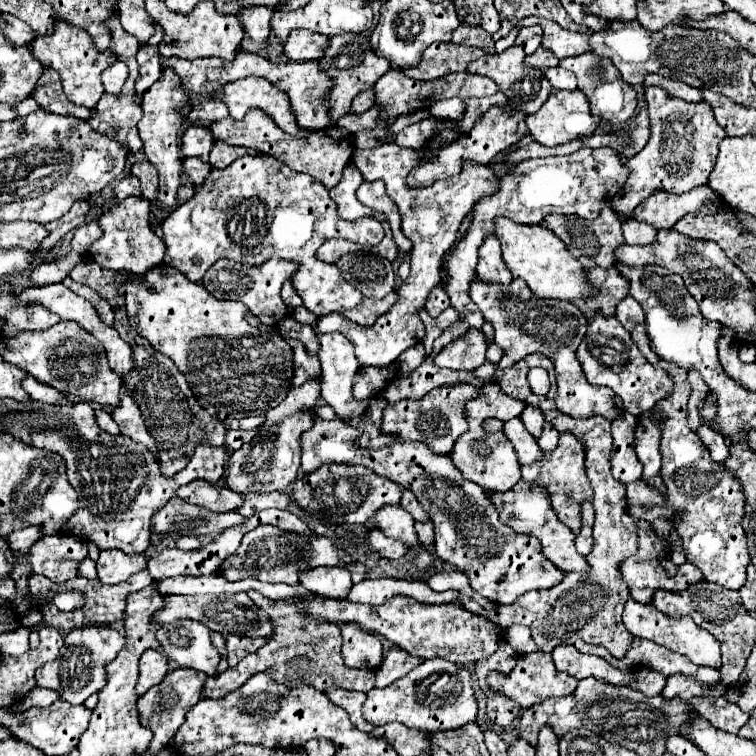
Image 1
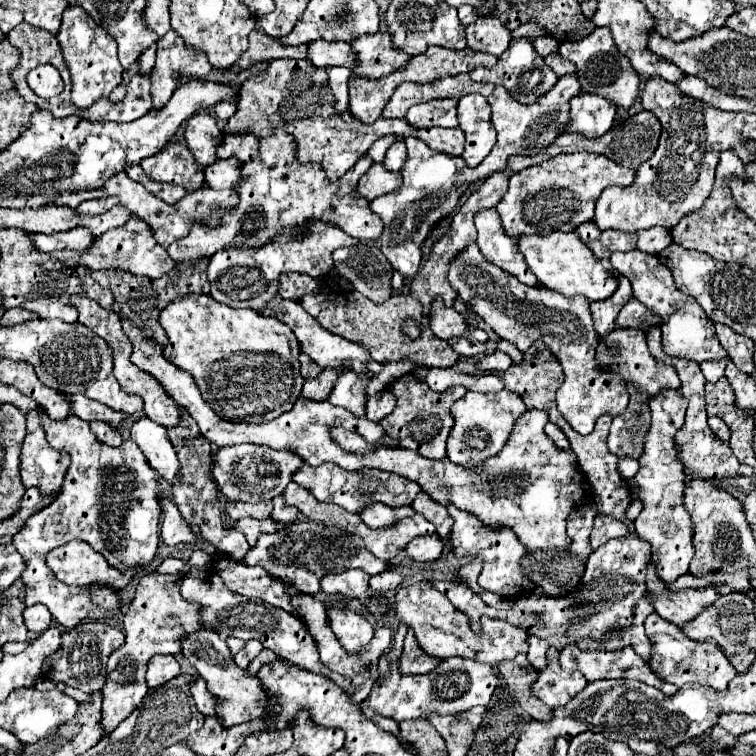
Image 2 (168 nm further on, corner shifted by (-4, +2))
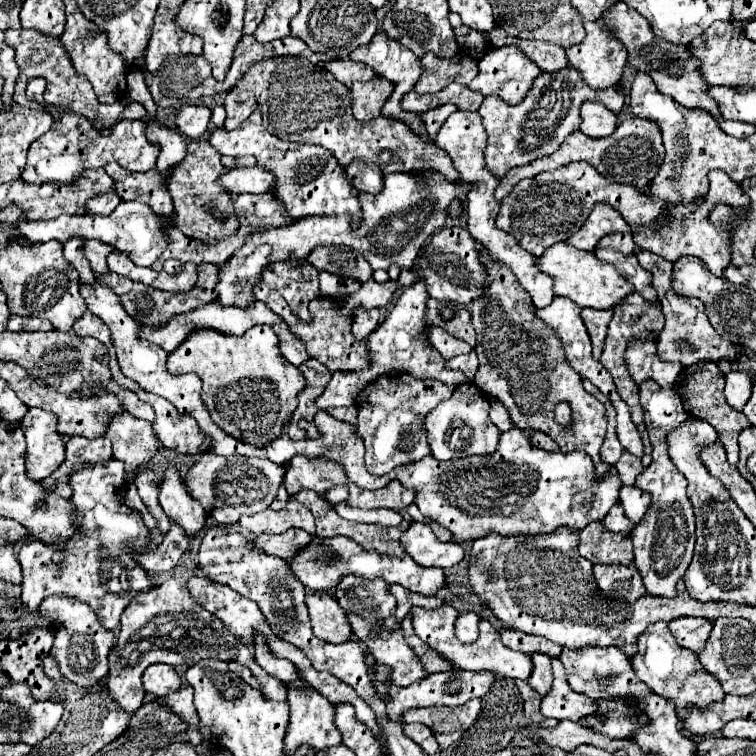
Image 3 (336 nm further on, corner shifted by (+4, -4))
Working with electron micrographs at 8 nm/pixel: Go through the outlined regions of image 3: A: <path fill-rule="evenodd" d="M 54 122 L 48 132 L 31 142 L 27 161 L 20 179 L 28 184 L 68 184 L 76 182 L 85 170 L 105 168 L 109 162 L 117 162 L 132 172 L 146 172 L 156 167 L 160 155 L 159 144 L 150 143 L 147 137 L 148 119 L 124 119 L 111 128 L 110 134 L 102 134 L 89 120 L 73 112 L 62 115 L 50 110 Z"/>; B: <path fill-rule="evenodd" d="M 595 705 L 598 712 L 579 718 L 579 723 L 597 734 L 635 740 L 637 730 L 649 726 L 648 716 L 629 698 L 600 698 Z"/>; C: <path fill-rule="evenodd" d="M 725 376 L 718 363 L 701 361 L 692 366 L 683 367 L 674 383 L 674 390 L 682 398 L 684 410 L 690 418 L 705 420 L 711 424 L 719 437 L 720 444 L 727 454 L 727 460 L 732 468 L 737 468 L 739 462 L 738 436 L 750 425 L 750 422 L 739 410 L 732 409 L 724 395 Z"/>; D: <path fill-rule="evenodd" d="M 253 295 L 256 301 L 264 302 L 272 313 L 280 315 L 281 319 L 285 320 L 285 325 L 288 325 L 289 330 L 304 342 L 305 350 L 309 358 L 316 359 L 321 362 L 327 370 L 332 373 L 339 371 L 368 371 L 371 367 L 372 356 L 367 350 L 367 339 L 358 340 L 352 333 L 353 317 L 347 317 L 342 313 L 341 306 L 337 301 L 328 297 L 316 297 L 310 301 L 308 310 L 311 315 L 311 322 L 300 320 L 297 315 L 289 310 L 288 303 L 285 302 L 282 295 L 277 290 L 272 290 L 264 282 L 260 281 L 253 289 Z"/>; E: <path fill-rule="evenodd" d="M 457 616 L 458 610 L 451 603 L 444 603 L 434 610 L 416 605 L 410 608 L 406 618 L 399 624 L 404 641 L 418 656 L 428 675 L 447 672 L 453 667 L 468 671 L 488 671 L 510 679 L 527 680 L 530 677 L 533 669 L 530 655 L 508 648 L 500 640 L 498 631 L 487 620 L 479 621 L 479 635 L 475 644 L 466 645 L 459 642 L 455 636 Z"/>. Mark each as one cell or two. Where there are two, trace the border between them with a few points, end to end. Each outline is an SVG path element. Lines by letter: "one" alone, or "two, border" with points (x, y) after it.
A: one
B: one
C: one
D: one
E: two, border (409, 612), (413, 631), (453, 666)

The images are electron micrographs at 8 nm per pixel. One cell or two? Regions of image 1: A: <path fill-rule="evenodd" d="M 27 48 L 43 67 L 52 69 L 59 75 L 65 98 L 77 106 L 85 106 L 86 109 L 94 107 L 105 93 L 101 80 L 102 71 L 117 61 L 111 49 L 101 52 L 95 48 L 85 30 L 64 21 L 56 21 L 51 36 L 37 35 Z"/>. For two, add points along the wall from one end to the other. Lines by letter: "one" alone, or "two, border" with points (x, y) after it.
A: one

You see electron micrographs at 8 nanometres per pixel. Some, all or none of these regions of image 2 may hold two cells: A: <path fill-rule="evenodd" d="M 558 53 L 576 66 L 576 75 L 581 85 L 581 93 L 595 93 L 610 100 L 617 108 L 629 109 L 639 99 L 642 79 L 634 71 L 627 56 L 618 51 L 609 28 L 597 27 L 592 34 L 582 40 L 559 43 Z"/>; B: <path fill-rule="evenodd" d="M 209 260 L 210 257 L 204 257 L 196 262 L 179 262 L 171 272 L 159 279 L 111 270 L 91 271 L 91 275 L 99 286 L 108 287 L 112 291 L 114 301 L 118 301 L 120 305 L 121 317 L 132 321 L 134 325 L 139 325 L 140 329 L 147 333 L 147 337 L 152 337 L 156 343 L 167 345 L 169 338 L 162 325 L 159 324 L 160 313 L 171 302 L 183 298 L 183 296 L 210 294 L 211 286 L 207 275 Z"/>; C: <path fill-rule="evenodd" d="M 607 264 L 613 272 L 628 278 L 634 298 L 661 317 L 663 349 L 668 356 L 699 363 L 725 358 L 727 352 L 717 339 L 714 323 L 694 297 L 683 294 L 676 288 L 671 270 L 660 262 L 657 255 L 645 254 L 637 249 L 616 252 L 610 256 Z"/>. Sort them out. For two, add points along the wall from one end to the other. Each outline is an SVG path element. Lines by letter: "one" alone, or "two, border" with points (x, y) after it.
A: one
B: one
C: one

